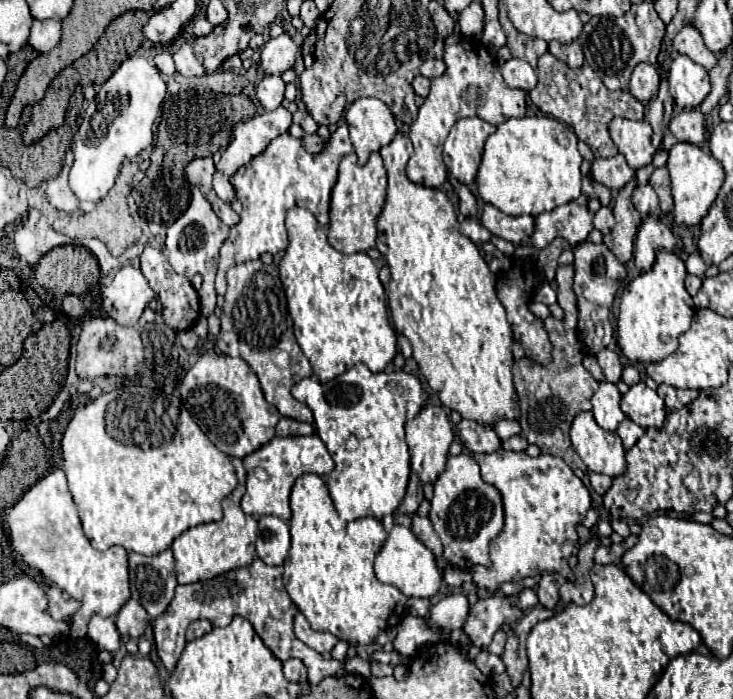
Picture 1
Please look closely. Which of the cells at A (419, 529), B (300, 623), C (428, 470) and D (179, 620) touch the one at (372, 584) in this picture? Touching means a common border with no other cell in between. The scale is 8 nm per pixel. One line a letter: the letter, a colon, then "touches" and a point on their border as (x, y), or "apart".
A: apart
B: touches (317, 630)
C: apart
D: touches (287, 591)

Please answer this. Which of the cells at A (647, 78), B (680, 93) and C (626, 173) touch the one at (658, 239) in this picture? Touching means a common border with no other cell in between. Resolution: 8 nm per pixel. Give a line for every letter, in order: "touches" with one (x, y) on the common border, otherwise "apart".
A: apart
B: apart
C: apart

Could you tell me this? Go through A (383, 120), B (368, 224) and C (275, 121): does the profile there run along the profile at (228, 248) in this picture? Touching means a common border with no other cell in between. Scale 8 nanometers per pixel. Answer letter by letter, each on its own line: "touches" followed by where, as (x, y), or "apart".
A: touches (348, 134)
B: touches (333, 187)
C: touches (250, 162)

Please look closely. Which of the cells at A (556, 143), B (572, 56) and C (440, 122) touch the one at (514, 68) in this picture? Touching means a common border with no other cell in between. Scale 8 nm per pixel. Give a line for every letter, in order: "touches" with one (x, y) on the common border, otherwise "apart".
A: apart
B: apart
C: touches (507, 84)

